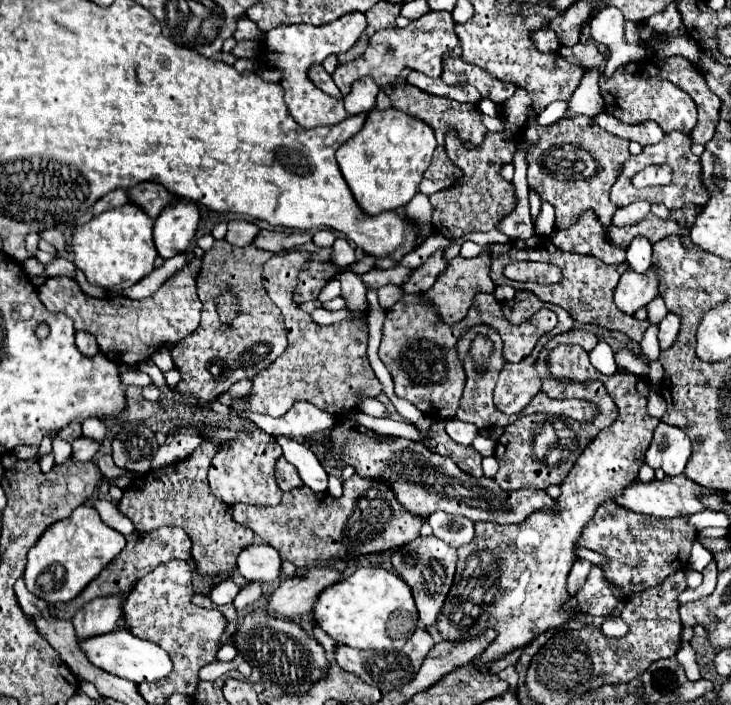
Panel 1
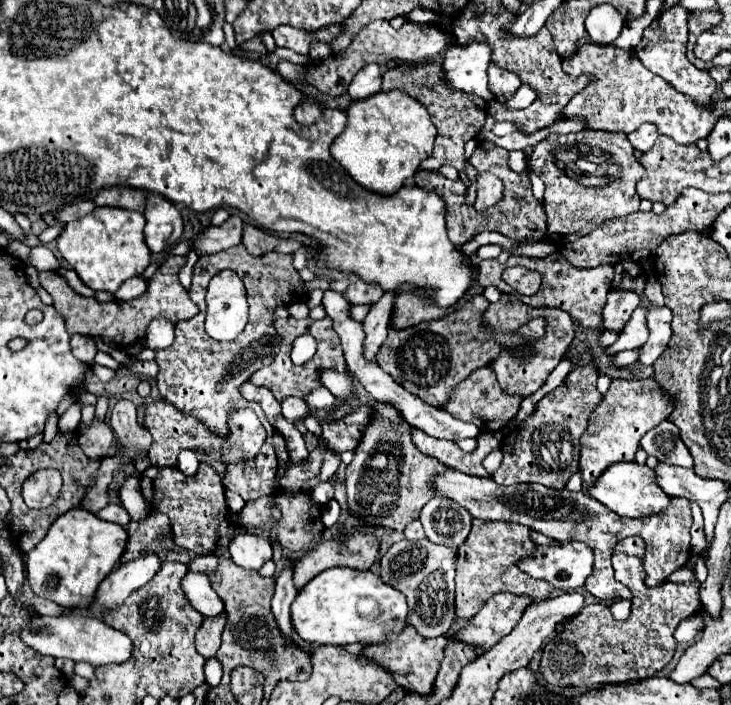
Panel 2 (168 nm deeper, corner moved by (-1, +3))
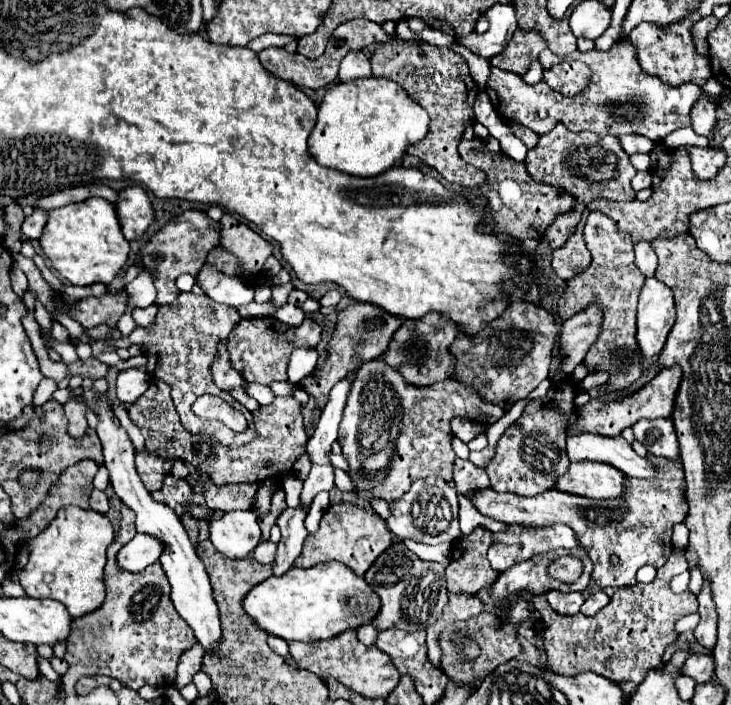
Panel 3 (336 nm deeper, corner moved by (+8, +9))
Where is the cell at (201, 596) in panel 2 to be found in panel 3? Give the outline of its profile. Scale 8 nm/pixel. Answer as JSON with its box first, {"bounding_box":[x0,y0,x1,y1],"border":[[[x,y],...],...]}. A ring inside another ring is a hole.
{"bounding_box":[92,398,222,654],"border":[[[106,398],[96,400],[92,410],[98,416],[96,434],[98,434],[98,438],[102,442],[102,448],[104,448],[104,466],[108,468],[110,484],[114,488],[114,494],[122,500],[122,504],[126,504],[128,508],[132,508],[136,512],[136,530],[138,532],[154,534],[154,538],[162,538],[162,542],[166,542],[166,552],[162,554],[160,564],[162,564],[162,568],[164,568],[164,572],[170,580],[170,586],[172,586],[174,608],[188,622],[188,626],[194,630],[194,636],[202,644],[202,648],[210,654],[218,654],[220,652],[220,640],[222,640],[218,606],[212,598],[212,588],[210,588],[210,582],[208,582],[208,574],[204,570],[202,560],[196,556],[194,544],[190,542],[178,514],[172,508],[168,508],[166,504],[156,502],[150,496],[150,492],[144,488],[144,484],[142,484],[142,480],[136,472],[132,440],[126,434],[126,430],[120,426],[120,422],[114,416],[108,400]]]}

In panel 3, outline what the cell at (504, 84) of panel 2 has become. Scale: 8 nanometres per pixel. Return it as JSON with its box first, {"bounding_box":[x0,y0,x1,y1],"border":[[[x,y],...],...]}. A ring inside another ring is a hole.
{"bounding_box":[486,40,700,142],"border":[[[628,40],[616,42],[610,50],[598,52],[572,52],[566,56],[556,56],[550,50],[540,52],[540,62],[544,68],[550,68],[562,60],[580,60],[590,68],[586,88],[576,96],[562,96],[554,92],[546,82],[528,86],[518,74],[492,68],[486,92],[498,112],[500,120],[522,124],[536,134],[550,132],[558,122],[562,122],[570,132],[594,132],[598,136],[622,136],[622,134],[640,134],[652,142],[660,142],[670,132],[690,126],[690,106],[698,102],[700,86],[686,82],[680,86],[668,86],[660,78],[646,74],[636,60],[636,46]]]}

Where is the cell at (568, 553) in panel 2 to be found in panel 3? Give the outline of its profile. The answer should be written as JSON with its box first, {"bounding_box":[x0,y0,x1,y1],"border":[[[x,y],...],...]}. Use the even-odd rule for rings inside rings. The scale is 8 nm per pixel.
{"bounding_box":[488,524,578,572],"border":[[[510,524],[508,530],[494,534],[492,544],[488,548],[488,560],[496,572],[504,572],[514,564],[524,562],[526,558],[532,558],[534,554],[544,554],[544,552],[558,550],[558,548],[570,550],[576,546],[578,546],[578,540],[574,538],[574,532],[564,524],[552,524],[552,526],[542,526],[542,528],[528,528],[528,526],[520,526],[520,524]]]}

